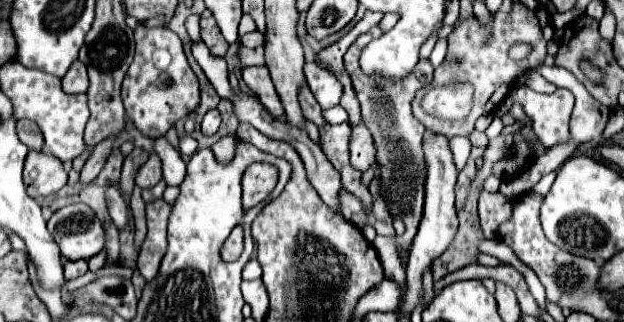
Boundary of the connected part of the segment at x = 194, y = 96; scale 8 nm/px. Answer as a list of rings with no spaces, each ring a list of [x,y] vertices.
[[[139,24],[135,28],[135,58],[123,80],[121,96],[127,116],[133,120],[135,128],[149,138],[165,136],[175,122],[189,116],[199,106],[199,82],[175,32],[165,26],[147,28]]]

